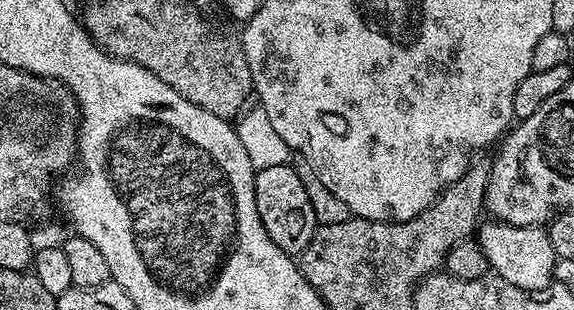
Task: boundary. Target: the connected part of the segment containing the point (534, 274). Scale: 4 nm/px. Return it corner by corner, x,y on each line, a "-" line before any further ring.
487,220
478,227
477,241
485,252
488,267
498,277
509,280
509,284
517,284
517,288
543,290
556,277
557,259
553,244
549,244
549,236
543,226
514,226

